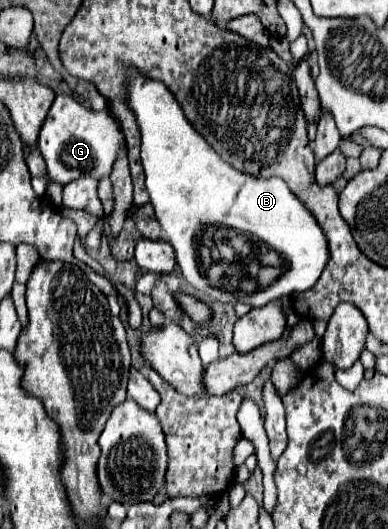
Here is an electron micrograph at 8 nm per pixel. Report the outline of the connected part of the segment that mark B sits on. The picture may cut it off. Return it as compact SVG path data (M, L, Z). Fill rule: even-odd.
M131 64L121 68L125 72L125 102L141 132L141 164L149 202L165 240L175 250L183 278L211 300L233 304L233 288L219 288L219 276L213 276L213 272L221 270L223 276L223 270L229 270L229 266L241 266L243 258L253 254L255 242L263 242L279 254L281 274L263 290L253 294L237 292L235 300L257 308L281 296L309 290L321 276L329 256L321 228L291 194L289 186L281 178L257 180L235 170L191 126L163 82L145 78ZM219 246L225 246L225 250L219 252Z

